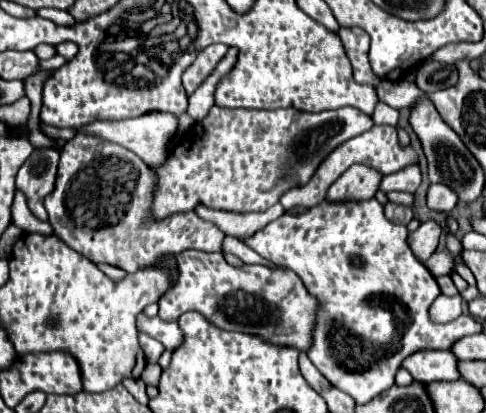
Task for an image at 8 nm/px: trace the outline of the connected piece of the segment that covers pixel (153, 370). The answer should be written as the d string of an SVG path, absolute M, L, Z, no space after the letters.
M146 364L144 372L142 372L142 380L148 384L148 386L158 386L158 380L160 380L160 372L162 368L158 364Z

